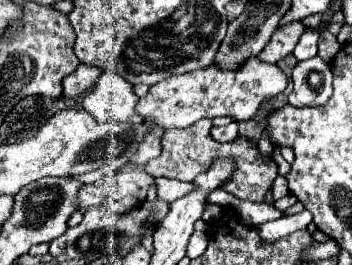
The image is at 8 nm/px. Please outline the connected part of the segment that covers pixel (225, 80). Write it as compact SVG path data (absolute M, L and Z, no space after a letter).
M249 58L239 66L239 70L223 70L215 62L207 66L207 70L193 70L191 74L177 74L175 78L167 78L149 88L147 96L143 96L137 104L137 112L147 120L155 118L163 128L187 128L201 118L217 118L231 116L237 122L245 122L255 118L259 106L281 94L289 84L287 74L277 64L267 64L263 60Z

